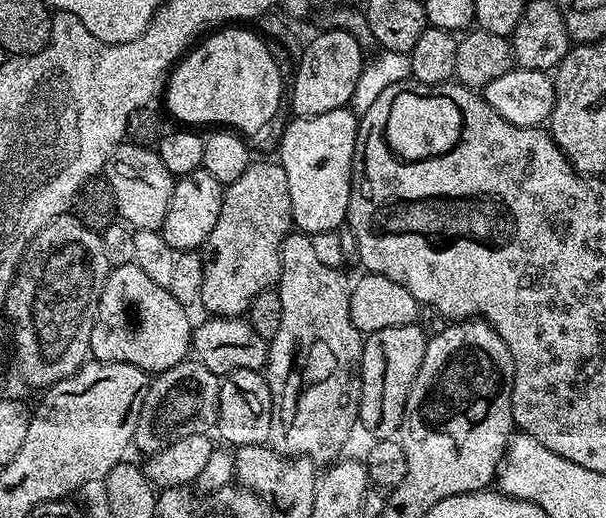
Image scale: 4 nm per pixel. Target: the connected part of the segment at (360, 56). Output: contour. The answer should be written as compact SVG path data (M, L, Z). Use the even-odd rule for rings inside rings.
M336 29L326 30L322 35L315 36L310 43L308 40L296 60L295 70L291 76L294 116L331 113L331 109L349 107L360 73L365 68L366 52L352 33Z

